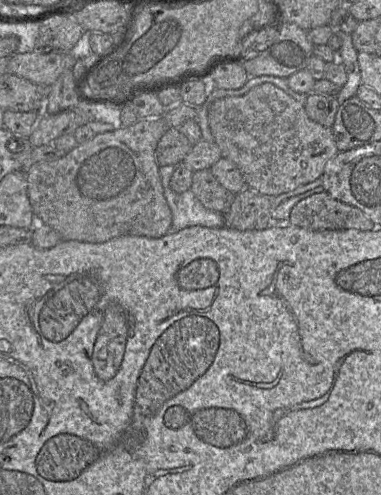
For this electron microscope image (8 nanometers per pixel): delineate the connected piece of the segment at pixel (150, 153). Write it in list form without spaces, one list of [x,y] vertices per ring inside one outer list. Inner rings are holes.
[[[162,117],[139,119],[129,127],[121,127],[113,131],[96,134],[90,141],[77,145],[65,156],[53,160],[34,164],[26,171],[28,198],[39,223],[46,224],[57,231],[61,241],[80,241],[89,243],[102,243],[120,236],[145,236],[150,238],[161,237],[171,231],[172,213],[164,196],[164,189],[159,174],[159,165],[156,161],[156,147],[159,140],[168,130],[166,121]]]

